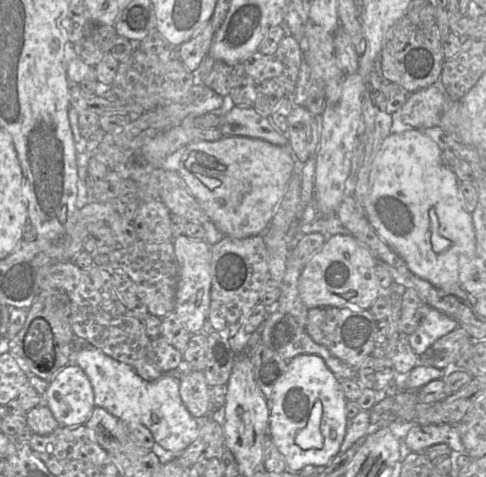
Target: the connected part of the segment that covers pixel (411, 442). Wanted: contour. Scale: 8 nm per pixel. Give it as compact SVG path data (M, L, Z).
M456 424L414 425L402 438L404 452L423 453L428 447L446 444L452 451L466 453Z

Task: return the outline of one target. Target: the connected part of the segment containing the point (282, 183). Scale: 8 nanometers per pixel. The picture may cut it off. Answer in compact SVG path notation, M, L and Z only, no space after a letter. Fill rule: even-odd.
M223 137L184 147L178 173L210 220L225 235L244 239L262 235L270 226L292 177L295 162L288 151L258 138Z

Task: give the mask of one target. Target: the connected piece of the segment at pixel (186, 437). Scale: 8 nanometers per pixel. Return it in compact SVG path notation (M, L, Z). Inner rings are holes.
M87 344L74 350L72 362L83 369L91 381L95 406L106 409L123 422L143 424L164 450L180 454L198 437L200 422L190 414L180 397L179 377L163 374L156 381L143 380L132 366Z

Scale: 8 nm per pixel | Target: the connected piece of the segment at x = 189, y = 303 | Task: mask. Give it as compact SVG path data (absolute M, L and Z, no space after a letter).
M180 235L173 239L174 252L179 266L179 281L175 296L174 312L192 334L198 333L209 319L211 301L211 246L204 239L191 239Z

